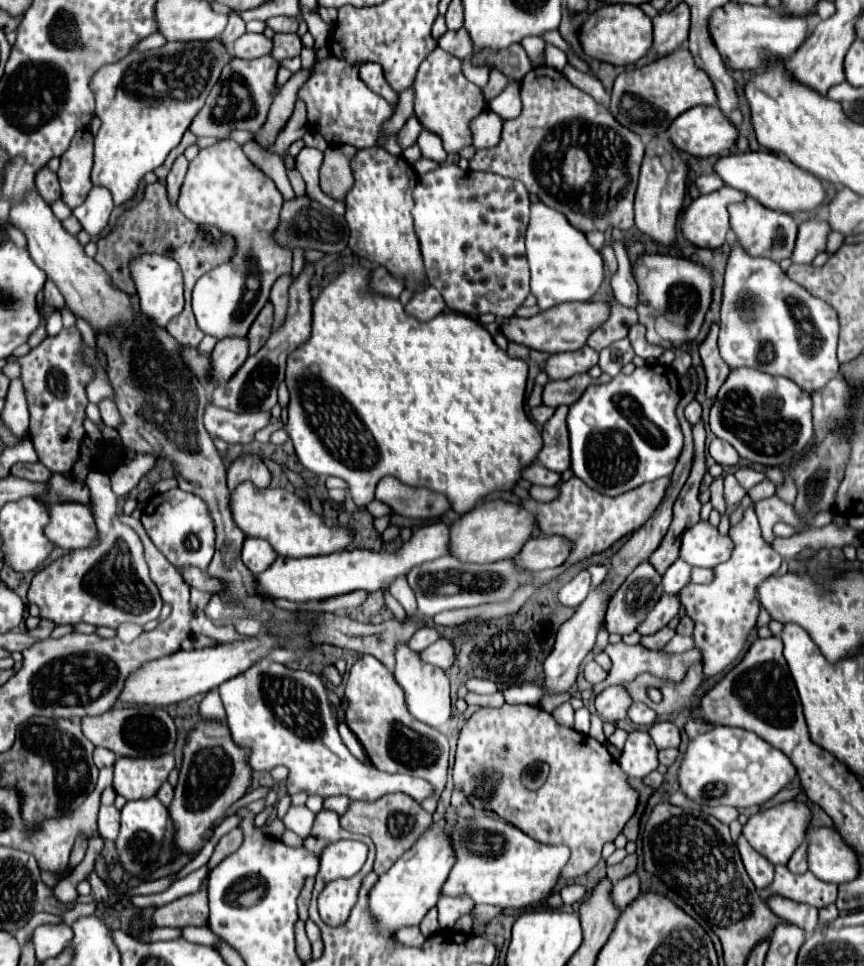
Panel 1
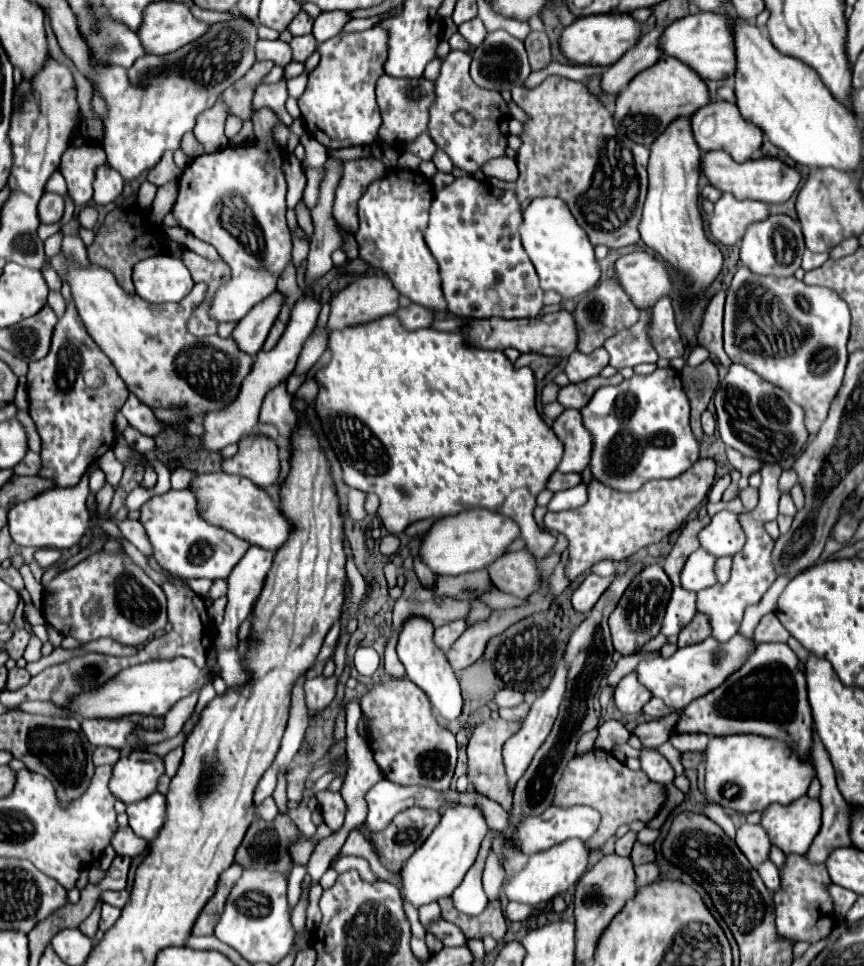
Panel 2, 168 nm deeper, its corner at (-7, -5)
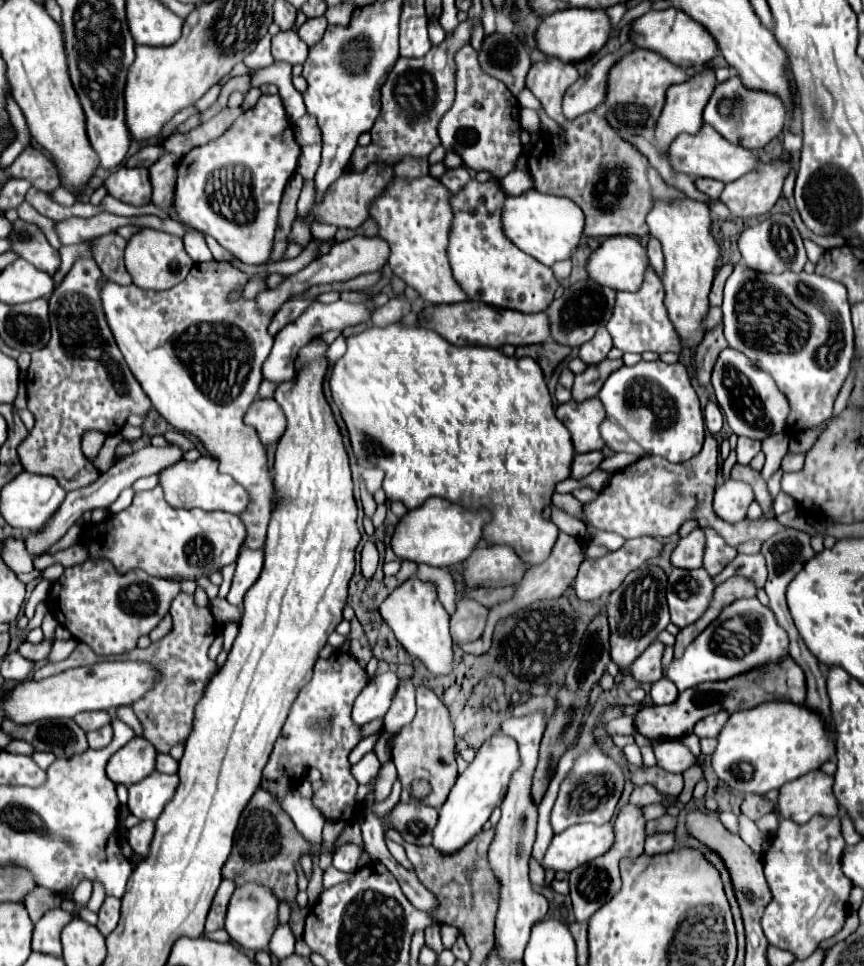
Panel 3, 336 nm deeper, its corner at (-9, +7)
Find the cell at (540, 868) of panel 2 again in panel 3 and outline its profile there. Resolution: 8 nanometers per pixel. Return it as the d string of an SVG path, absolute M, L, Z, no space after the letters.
M610 822L602 826L578 824L566 828L564 832L552 838L552 844L542 860L542 868L552 868L556 872L558 870L572 872L574 868L608 852L612 844L614 844L614 826Z

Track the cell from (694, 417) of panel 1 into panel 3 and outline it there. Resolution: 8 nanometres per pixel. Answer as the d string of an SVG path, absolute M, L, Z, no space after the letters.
M708 402L706 408L704 408L704 422L706 422L706 428L712 432L712 434L718 434L722 430L722 422L724 422L724 416L718 408L718 404L714 402Z

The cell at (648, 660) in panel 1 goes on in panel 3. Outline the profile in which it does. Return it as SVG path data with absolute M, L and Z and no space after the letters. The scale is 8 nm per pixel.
M744 598L728 604L720 616L686 648L684 656L680 660L672 660L666 670L666 678L670 678L682 692L708 680L726 680L730 676L738 676L740 672L750 672L760 664L784 660L788 654L788 634L776 622L770 606L760 604L758 598Z

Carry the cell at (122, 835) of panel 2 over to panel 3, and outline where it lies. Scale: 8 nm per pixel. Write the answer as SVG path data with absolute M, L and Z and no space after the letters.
M144 820L140 822L138 826L130 828L130 846L142 854L142 856L148 856L148 848L150 848L150 842L152 842L152 836L154 836L154 822L152 820Z

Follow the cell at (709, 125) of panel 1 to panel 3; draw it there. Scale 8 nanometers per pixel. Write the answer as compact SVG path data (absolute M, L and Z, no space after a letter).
M738 76L716 86L710 102L704 108L704 122L708 122L716 132L720 132L728 142L744 146L748 150L764 148L772 138L782 132L786 120L786 108L780 96L772 96L772 92L756 92L752 88L744 88Z

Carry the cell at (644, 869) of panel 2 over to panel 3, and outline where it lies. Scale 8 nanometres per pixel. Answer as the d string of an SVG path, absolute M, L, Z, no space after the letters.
M664 832L664 834L652 834L646 838L646 852L648 854L662 854L674 848L674 834Z

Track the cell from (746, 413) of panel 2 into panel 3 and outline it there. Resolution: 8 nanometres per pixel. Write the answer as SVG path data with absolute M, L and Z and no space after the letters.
M724 348L724 352L720 352L712 372L712 388L718 406L722 408L734 434L764 440L770 434L778 434L786 430L788 400L772 382L772 378L760 368L752 366L752 362L742 352L732 348Z

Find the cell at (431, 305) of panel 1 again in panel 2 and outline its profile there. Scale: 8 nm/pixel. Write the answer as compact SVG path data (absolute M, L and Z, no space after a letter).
M410 304L408 308L398 308L396 316L408 330L418 330L418 328L428 328L434 322L434 312L420 306L420 304Z

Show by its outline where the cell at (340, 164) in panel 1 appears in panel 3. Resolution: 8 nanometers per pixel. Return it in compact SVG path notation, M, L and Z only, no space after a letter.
M380 162L370 164L364 172L348 172L344 176L340 176L340 180L336 180L336 184L332 184L332 188L328 188L328 192L324 192L324 200L320 200L320 204L312 204L306 218L296 216L288 242L296 242L298 246L306 248L306 244L312 240L312 234L310 234L312 222L326 222L326 224L334 224L338 228L340 226L358 228L368 218L368 200L372 200L372 196L378 196L388 186L388 180L392 180L392 176L394 176L392 166L380 164Z

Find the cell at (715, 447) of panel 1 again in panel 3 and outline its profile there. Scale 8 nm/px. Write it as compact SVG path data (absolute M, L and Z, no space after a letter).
M738 436L736 452L738 452L738 462L748 464L760 452L760 442L752 440L752 438L746 438L746 436Z

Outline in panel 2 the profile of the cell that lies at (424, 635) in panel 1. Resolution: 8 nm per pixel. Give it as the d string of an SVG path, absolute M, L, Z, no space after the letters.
M456 620L456 622L448 622L446 626L438 628L434 632L434 644L440 648L440 650L448 650L456 640L458 636L466 630L466 622L464 620Z

